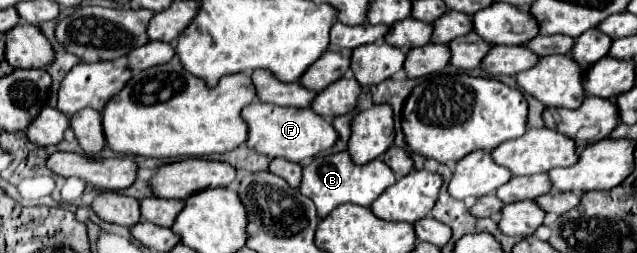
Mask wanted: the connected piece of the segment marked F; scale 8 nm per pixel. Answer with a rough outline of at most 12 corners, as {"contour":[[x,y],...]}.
{"contour":[[252,102],[246,146],[300,164],[332,148],[332,124],[312,108]]}

